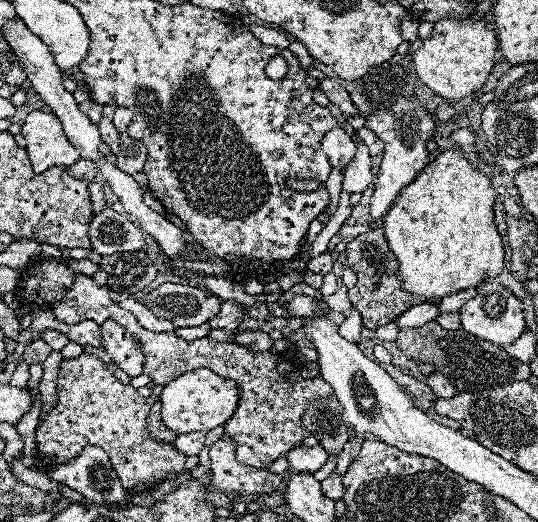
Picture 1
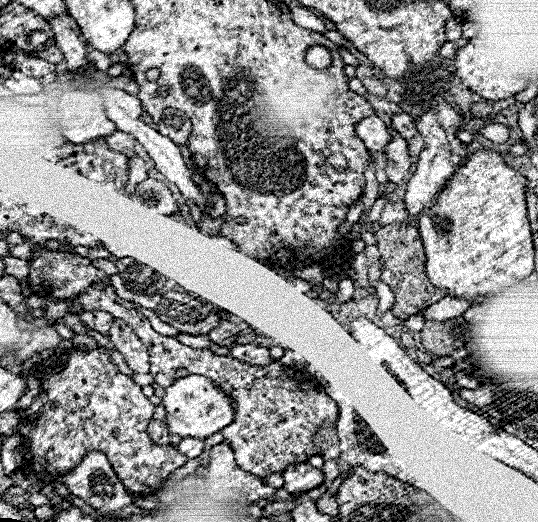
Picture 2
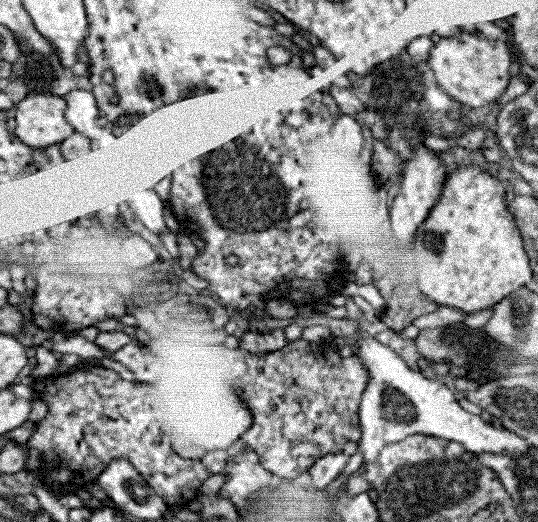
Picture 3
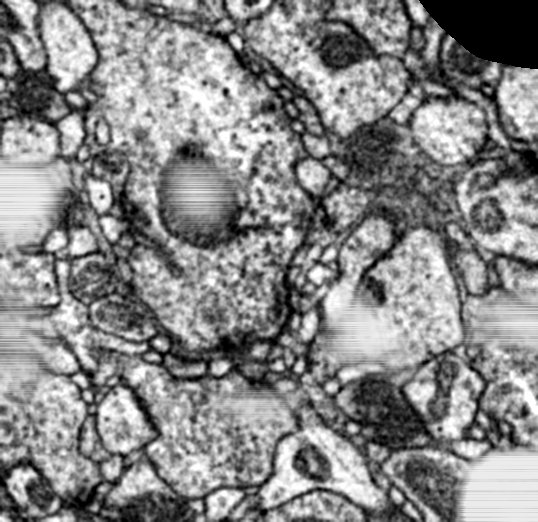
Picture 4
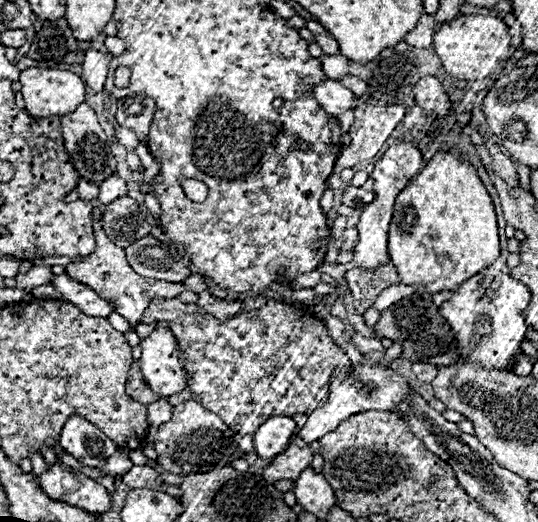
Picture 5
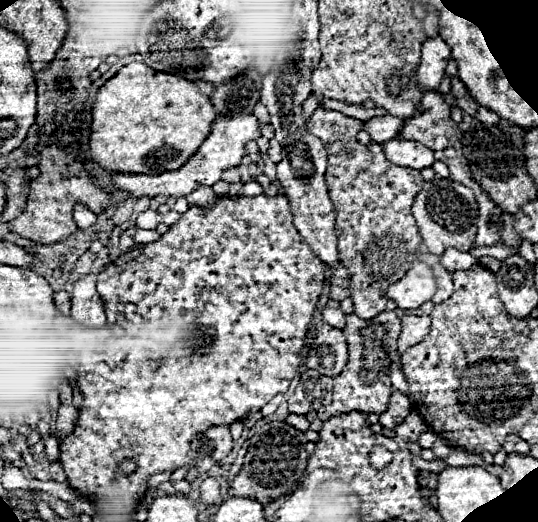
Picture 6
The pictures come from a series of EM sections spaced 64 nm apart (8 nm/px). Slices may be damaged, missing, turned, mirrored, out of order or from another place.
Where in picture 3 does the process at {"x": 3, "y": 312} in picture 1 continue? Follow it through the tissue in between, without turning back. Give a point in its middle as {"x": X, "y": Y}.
{"x": 8, "y": 320}

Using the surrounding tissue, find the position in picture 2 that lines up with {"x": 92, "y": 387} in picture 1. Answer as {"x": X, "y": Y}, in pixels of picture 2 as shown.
{"x": 102, "y": 380}

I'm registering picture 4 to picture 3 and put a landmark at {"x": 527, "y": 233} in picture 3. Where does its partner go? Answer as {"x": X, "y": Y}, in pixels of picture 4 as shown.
{"x": 467, "y": 298}

